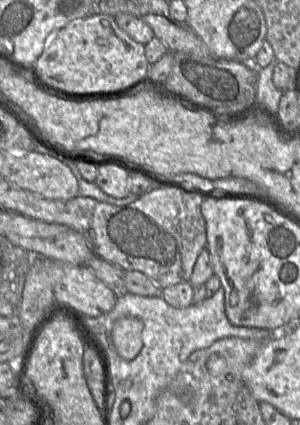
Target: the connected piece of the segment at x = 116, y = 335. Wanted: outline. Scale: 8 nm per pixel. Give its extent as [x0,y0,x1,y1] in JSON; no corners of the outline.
[111,317,143,359]

